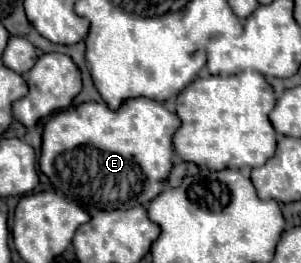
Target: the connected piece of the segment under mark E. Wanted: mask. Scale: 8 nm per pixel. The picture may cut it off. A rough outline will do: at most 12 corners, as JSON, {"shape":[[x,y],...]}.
{"shape":[[71,106],[39,168],[87,212],[165,190],[177,114]]}

